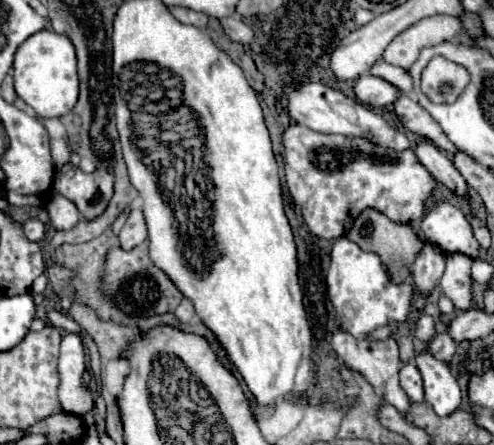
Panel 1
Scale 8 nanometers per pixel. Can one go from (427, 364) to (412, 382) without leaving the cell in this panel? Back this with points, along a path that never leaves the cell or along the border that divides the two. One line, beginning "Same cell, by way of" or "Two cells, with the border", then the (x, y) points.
Two cells, with the border (413, 361), (414, 365), (416, 365), (416, 367), (418, 368), (418, 371), (420, 371), (423, 379), (424, 402)

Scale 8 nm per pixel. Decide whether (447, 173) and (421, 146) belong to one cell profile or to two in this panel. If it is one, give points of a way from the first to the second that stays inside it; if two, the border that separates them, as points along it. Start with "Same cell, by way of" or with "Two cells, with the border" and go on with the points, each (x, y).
Same cell, by way of (437, 158)

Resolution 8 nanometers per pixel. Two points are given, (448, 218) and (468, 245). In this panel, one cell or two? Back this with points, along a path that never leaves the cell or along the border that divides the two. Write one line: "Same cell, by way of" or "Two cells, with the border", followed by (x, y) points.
Same cell, by way of (453, 234)

